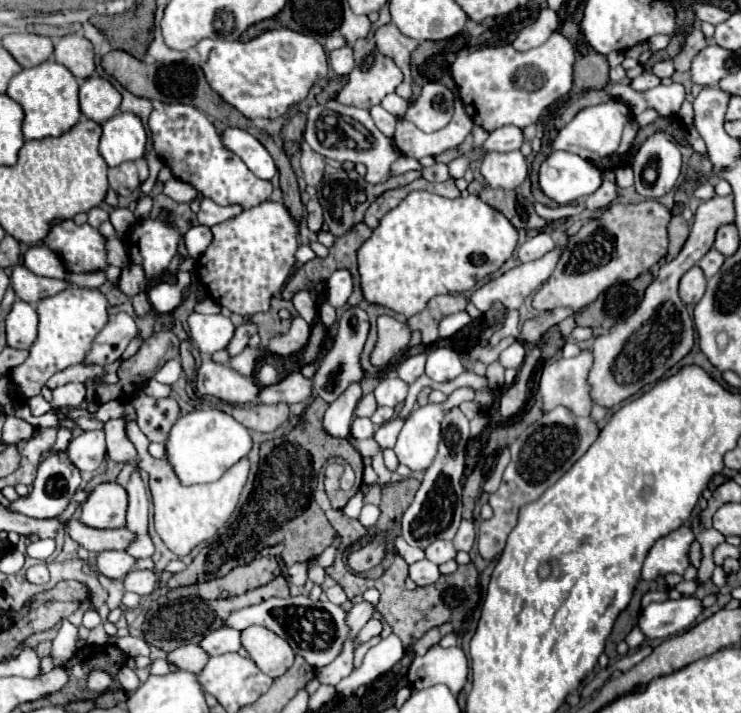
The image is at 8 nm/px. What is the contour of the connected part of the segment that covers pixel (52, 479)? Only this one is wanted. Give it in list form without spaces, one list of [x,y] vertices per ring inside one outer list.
[[[66,451],[52,453],[52,455],[44,457],[42,463],[38,465],[38,475],[36,475],[36,481],[34,481],[32,491],[26,497],[20,497],[20,499],[12,501],[8,505],[8,511],[22,513],[22,515],[36,517],[36,519],[52,519],[52,517],[58,517],[66,509],[66,505],[70,503],[70,499],[74,497],[74,493],[78,489],[78,487],[74,487],[75,478],[78,478],[78,476],[78,470],[74,466],[74,463],[68,459]]]

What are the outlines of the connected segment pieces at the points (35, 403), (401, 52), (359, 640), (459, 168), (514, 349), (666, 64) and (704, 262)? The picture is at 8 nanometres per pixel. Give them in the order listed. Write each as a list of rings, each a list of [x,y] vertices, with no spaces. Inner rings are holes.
[[[36,395],[36,397],[28,399],[28,405],[30,405],[30,409],[32,409],[32,413],[34,413],[34,415],[48,413],[48,411],[54,407],[54,405],[52,405],[50,401],[46,401],[42,395]]]
[[[388,23],[376,31],[376,47],[380,49],[380,53],[390,57],[402,71],[408,73],[410,55],[418,47],[418,41],[402,35],[394,23]]]
[[[376,617],[370,619],[370,621],[360,629],[360,633],[356,635],[356,639],[354,639],[354,647],[366,643],[368,639],[372,639],[372,637],[376,637],[376,635],[380,635],[380,631],[382,631],[382,623],[380,623],[380,619],[376,619]]]
[[[474,149],[472,153],[468,153],[468,155],[462,155],[462,157],[458,157],[458,159],[454,159],[452,163],[448,163],[448,169],[450,169],[450,175],[454,177],[454,179],[460,179],[460,177],[464,177],[464,171],[466,171],[466,167],[472,163],[472,159],[476,159],[480,155],[480,149]]]
[[[516,341],[516,343],[512,343],[510,347],[506,347],[506,349],[500,353],[498,361],[500,361],[500,365],[502,365],[504,369],[520,369],[520,365],[522,365],[522,361],[524,361],[524,353],[526,353],[526,349]]]
[[[666,59],[666,61],[656,63],[656,65],[652,67],[652,71],[654,71],[654,75],[660,77],[660,79],[664,79],[664,77],[672,77],[672,73],[674,73],[674,65],[672,65],[670,59]]]
[[[710,249],[710,251],[708,251],[708,253],[698,261],[700,269],[704,271],[704,275],[706,275],[708,279],[720,271],[722,263],[724,263],[724,255],[722,255],[722,253],[718,253],[716,249]]]

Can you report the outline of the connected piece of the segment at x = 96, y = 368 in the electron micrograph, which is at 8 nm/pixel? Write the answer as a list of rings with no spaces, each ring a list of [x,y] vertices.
[[[86,363],[86,365],[72,365],[60,373],[54,373],[50,377],[50,381],[46,383],[50,389],[56,389],[58,385],[70,383],[70,381],[80,381],[86,383],[92,377],[104,377],[106,375],[106,367],[104,365],[96,365],[96,363]]]

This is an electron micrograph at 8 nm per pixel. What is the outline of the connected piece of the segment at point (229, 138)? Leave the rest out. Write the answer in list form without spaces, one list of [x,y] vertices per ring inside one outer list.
[[[226,127],[222,133],[222,145],[232,151],[234,155],[238,155],[248,169],[252,169],[252,173],[258,179],[266,179],[270,181],[276,175],[276,165],[274,159],[270,157],[270,153],[266,151],[266,147],[248,131],[244,129],[236,129],[236,127]]]

